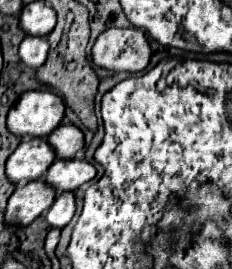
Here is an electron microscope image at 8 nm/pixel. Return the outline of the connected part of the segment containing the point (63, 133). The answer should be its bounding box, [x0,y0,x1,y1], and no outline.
[48,124,84,158]

